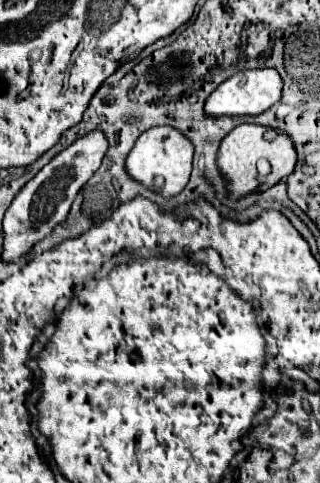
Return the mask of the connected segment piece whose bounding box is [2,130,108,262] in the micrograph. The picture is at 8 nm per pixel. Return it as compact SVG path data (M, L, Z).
M92 130L82 138L74 140L68 148L56 154L14 198L12 206L4 216L4 252L2 260L12 262L16 258L24 258L34 242L52 234L54 226L62 222L82 186L92 178L98 170L104 154L108 150L108 140L102 130Z

